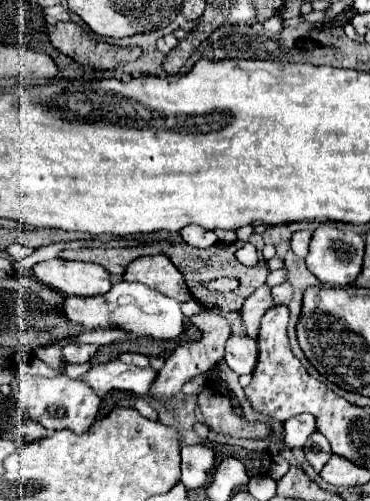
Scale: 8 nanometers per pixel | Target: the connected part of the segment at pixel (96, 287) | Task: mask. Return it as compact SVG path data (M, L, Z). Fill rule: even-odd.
M49 260L33 266L33 274L47 286L77 296L97 296L109 292L111 274L91 262L69 262L69 260Z

